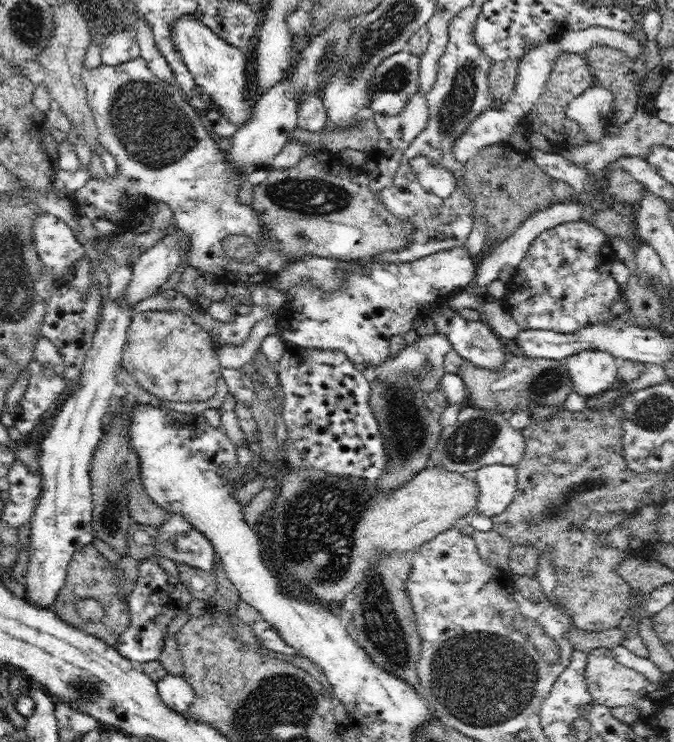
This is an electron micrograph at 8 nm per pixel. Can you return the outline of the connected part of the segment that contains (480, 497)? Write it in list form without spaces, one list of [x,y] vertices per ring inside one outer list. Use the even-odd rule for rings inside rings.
[[[491,464],[476,470],[476,506],[470,514],[494,517],[508,508],[516,492],[516,468],[505,464]]]

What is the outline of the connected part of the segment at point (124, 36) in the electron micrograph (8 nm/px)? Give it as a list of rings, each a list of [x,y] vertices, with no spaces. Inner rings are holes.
[[[127,27],[125,31],[110,34],[101,46],[101,64],[108,66],[116,66],[138,56],[141,56],[138,41]]]

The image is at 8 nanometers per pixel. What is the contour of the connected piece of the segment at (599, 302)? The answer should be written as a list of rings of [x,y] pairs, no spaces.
[[[582,220],[576,222],[558,222],[557,226],[542,232],[540,236],[532,242],[529,246],[528,254],[526,254],[526,257],[520,262],[520,265],[515,268],[515,274],[510,278],[509,282],[505,282],[505,296],[502,299],[503,308],[509,311],[521,330],[550,330],[560,334],[574,334],[574,332],[578,332],[578,330],[582,330],[582,328],[586,328],[586,326],[596,326],[596,324],[607,324],[607,326],[610,326],[615,316],[611,314],[611,306],[618,302],[623,295],[617,285],[616,279],[611,274],[612,264],[616,260],[617,257],[614,250],[612,250],[609,238],[604,235],[602,230],[594,227],[592,223],[586,223]]]

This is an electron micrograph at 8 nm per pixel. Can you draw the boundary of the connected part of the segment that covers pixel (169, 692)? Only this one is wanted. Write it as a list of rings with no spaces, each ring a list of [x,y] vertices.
[[[168,673],[157,682],[157,692],[165,705],[179,714],[187,714],[195,698],[190,681]]]

